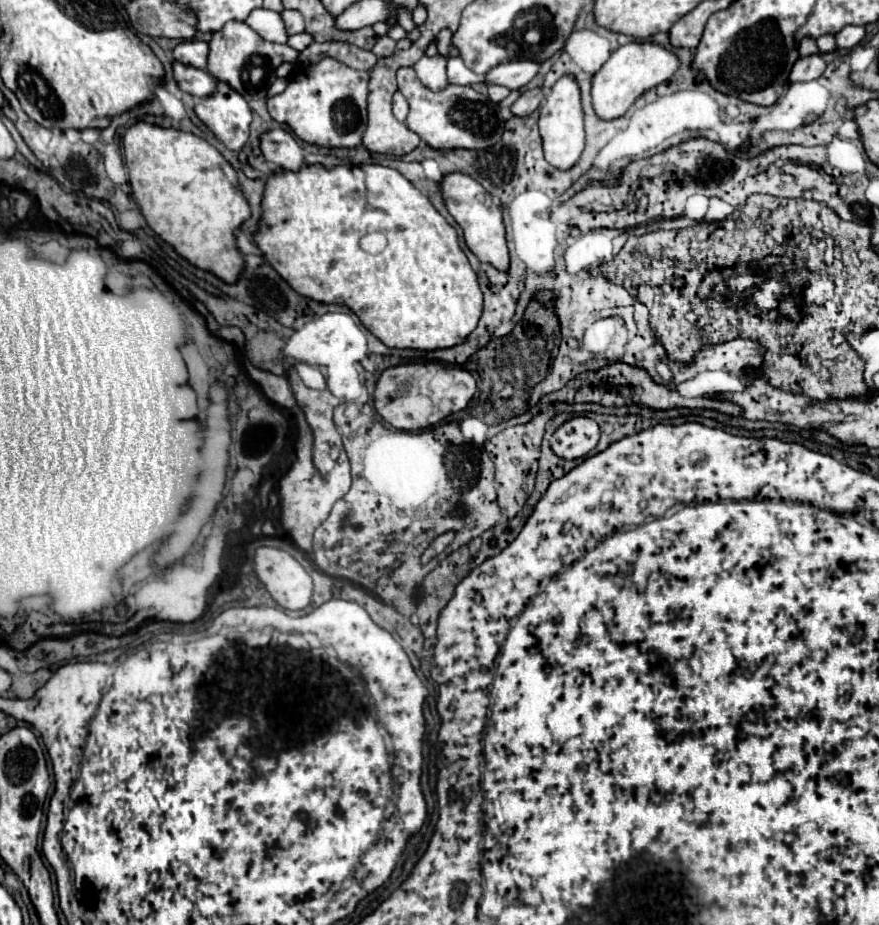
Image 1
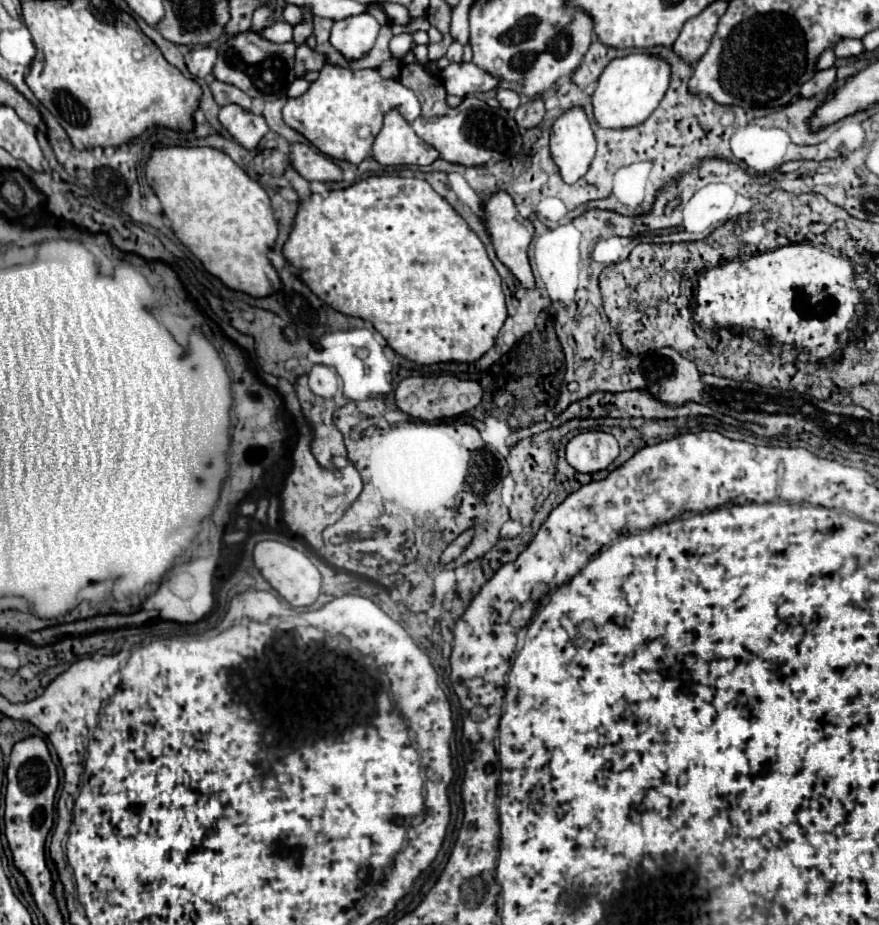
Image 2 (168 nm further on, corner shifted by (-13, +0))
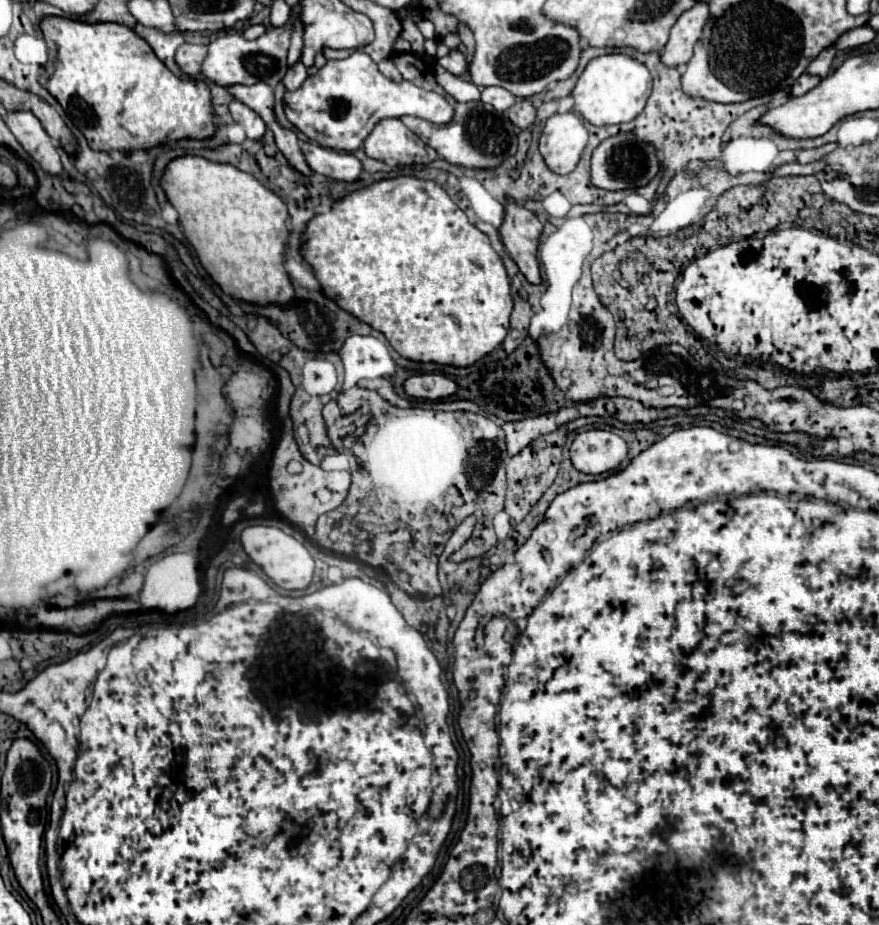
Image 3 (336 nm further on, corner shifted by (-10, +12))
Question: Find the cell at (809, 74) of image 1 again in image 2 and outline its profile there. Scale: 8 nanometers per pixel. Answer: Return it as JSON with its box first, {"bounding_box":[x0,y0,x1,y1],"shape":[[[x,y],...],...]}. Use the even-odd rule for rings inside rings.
{"bounding_box":[800,67,836,97],"shape":[[[830,67],[830,69],[824,69],[824,71],[816,71],[814,77],[800,87],[800,95],[802,97],[822,95],[834,83],[834,79],[836,79],[836,67]]]}

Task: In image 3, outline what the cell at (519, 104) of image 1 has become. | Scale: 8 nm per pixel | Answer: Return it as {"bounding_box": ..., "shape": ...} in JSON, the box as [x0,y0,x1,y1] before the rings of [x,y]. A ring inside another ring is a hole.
{"bounding_box":[507,99,535,129],"shape":[[[521,99],[507,111],[507,117],[515,127],[529,129],[535,121],[535,107],[527,99]]]}

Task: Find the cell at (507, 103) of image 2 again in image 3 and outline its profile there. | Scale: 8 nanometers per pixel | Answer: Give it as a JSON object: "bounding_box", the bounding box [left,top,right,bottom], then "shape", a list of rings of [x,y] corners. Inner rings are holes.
{"bounding_box":[481,87,517,113],"shape":[[[485,87],[481,93],[481,101],[493,105],[497,113],[503,113],[509,107],[513,107],[517,99],[513,95],[509,95],[509,91],[505,91],[503,87]]]}

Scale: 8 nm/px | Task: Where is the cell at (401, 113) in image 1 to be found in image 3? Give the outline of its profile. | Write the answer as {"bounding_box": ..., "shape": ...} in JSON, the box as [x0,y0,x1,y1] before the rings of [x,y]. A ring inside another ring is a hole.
{"bounding_box":[285,51,455,151],"shape":[[[355,51],[347,59],[327,61],[327,65],[321,67],[315,75],[307,77],[307,81],[297,91],[287,91],[285,93],[285,113],[287,113],[287,119],[301,133],[305,133],[309,139],[317,141],[319,145],[331,147],[337,151],[357,151],[381,119],[415,115],[415,117],[421,117],[421,119],[437,123],[437,125],[447,125],[453,121],[455,107],[443,95],[437,95],[433,91],[425,91],[425,89],[413,85],[411,81],[393,83],[393,81],[385,79],[385,75],[379,73],[377,63],[367,53]]]}

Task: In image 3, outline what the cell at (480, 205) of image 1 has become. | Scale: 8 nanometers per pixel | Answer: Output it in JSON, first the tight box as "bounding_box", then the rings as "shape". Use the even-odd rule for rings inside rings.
{"bounding_box":[501,199,543,283],"shape":[[[507,199],[505,221],[501,225],[501,239],[511,259],[517,263],[521,273],[529,283],[541,283],[539,261],[537,261],[537,245],[543,233],[543,223],[537,215],[517,203]]]}

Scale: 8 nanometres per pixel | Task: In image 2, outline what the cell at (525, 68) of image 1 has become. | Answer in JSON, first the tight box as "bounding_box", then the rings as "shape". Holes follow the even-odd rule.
{"bounding_box":[440,63,500,95],"shape":[[[450,63],[440,71],[440,79],[450,95],[474,95],[500,87],[500,77],[492,75],[474,63]]]}

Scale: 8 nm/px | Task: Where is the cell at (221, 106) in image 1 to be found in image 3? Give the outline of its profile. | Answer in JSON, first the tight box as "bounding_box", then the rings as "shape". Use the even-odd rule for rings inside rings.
{"bounding_box":[229,101,267,139],"shape":[[[233,101],[229,105],[229,111],[231,111],[233,119],[245,127],[249,139],[261,139],[263,137],[263,133],[265,133],[267,127],[265,127],[263,119],[253,109],[249,109],[247,105],[243,105],[241,101]]]}

